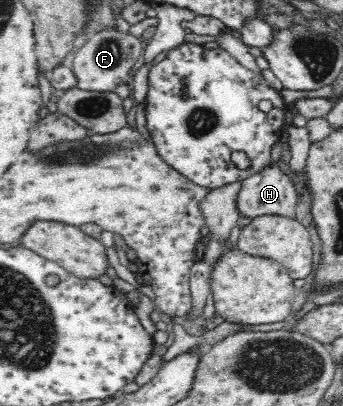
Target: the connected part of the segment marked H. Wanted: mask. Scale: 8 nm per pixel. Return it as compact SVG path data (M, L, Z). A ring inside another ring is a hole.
M273 164L268 170L241 182L236 209L244 218L282 214L295 218L298 197L290 177Z

